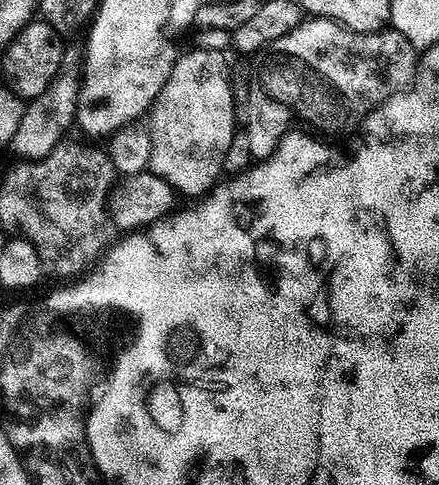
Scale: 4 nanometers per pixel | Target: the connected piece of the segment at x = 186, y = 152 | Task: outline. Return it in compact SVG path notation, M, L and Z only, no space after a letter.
M194 49L184 51L171 68L167 84L163 84L147 115L147 129L151 136L149 170L167 180L178 195L190 194L190 199L197 200L210 193L222 177L225 153L235 133L235 107L226 55Z

